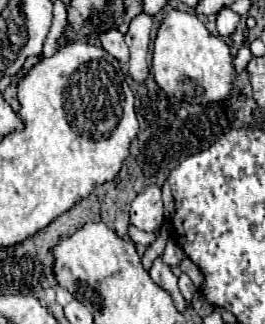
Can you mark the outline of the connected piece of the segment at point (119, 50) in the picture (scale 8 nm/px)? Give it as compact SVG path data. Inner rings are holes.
M109 29L109 31L103 31L103 33L99 35L99 39L101 39L103 49L105 49L109 55L113 55L117 61L121 61L121 63L127 63L127 61L129 61L129 49L127 49L127 45L125 45L123 33L119 33L117 29Z

